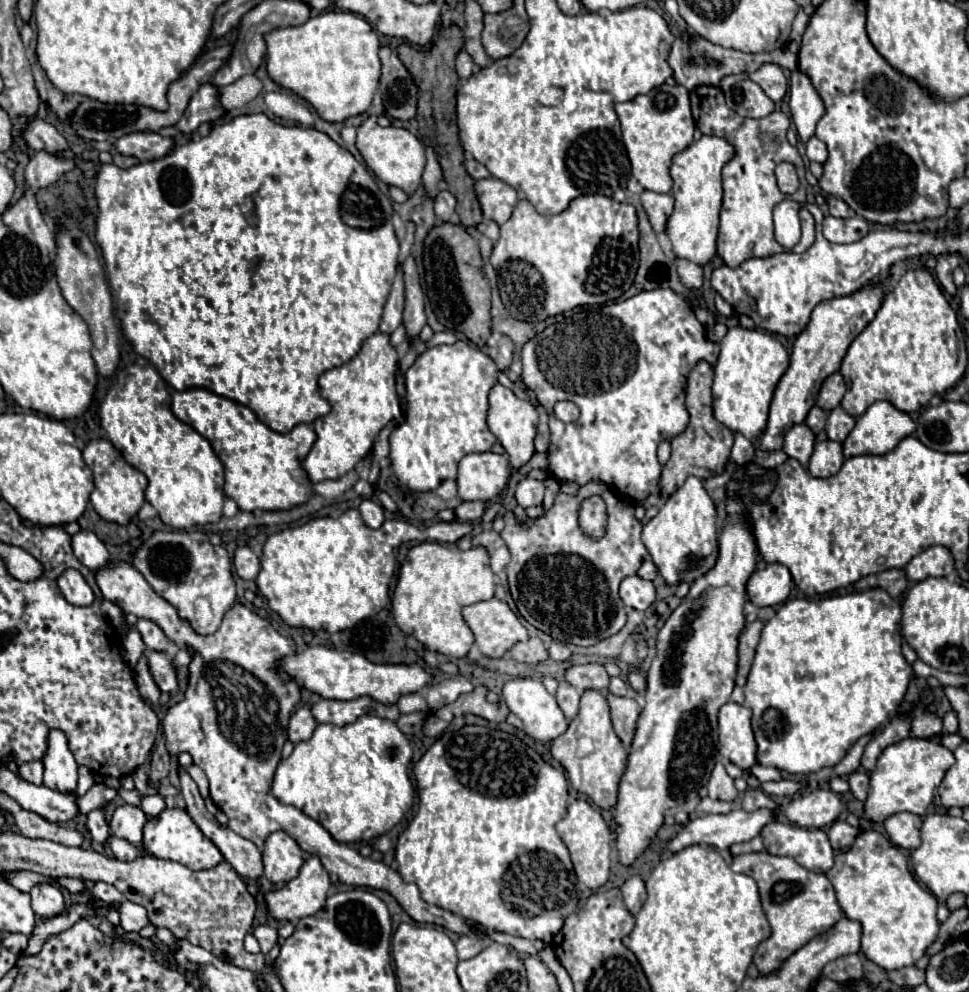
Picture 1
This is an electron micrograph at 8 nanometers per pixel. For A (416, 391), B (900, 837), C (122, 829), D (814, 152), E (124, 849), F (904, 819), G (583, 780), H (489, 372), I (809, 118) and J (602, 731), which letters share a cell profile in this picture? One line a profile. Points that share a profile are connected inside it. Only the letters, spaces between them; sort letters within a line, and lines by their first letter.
A H
B F
C
D
E
G J
I

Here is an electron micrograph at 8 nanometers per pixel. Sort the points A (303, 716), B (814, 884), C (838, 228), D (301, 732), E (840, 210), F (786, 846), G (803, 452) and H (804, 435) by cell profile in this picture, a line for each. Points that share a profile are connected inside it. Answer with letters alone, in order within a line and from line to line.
A D
B
C
E
F
G H

